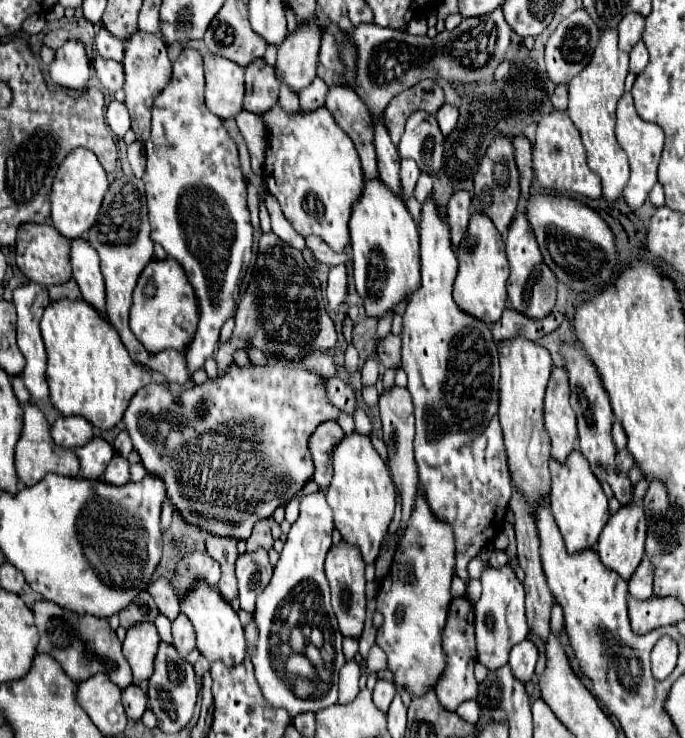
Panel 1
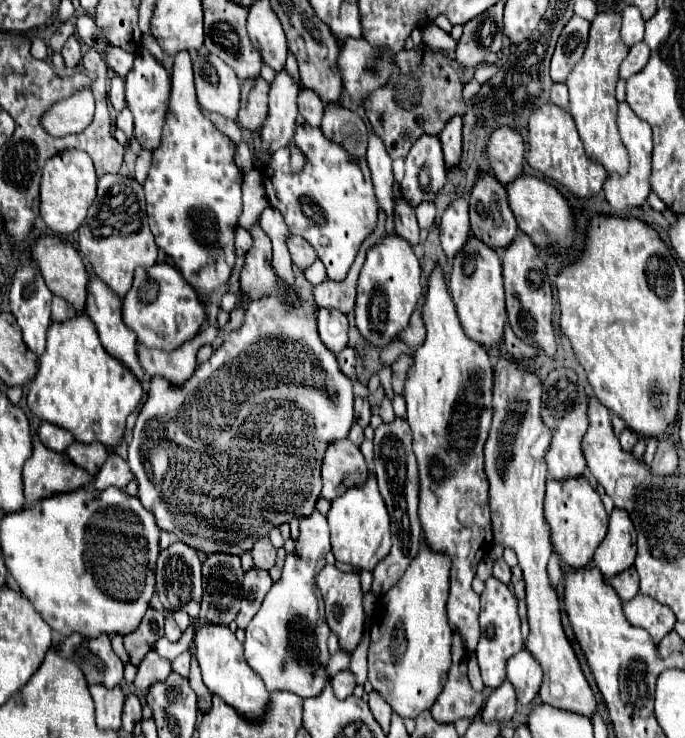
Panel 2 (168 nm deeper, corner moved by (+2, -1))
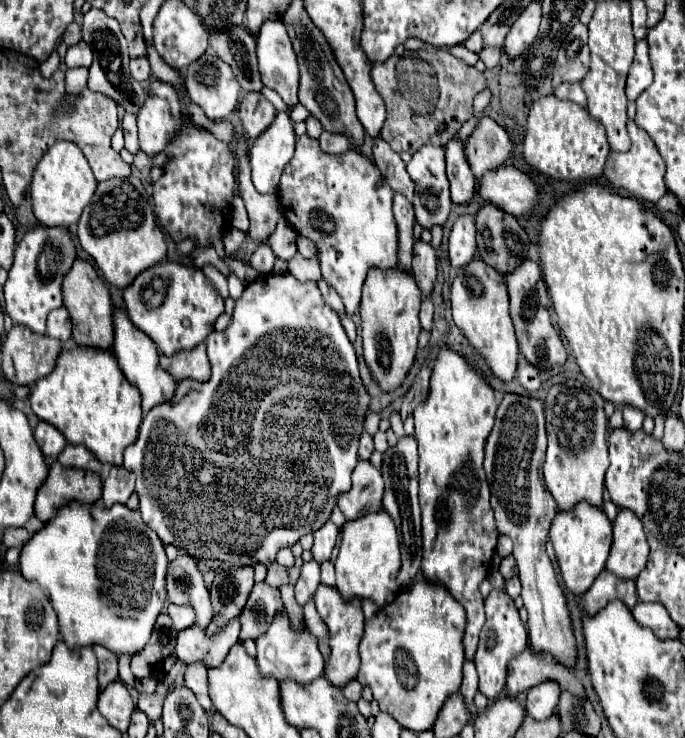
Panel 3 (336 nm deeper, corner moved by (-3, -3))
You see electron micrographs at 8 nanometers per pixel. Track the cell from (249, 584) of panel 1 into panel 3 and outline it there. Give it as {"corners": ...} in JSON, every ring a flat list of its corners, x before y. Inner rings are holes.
{"corners":[[258,582,240,614,242,630,240,630,240,642,252,638,256,640,266,632,266,628,272,624,274,616,284,610,284,604,280,600,280,590,268,586,266,582]]}

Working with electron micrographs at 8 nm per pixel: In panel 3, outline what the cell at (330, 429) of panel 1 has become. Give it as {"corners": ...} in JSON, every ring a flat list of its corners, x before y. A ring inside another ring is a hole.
{"corners":[[360,460,352,472,352,488,338,496,338,508,348,520,356,520,368,512,382,510,384,480,382,474,366,460]]}

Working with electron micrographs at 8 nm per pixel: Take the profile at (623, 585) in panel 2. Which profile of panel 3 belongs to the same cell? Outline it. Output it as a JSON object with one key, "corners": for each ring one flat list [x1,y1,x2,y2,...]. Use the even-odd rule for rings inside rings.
{"corners":[[604,570,596,578,596,582,590,586,590,590,580,598,580,610,582,614,594,616,612,600,620,600,628,608,634,608,638,602,636,586,634,586,634,580,616,578,614,574]]}

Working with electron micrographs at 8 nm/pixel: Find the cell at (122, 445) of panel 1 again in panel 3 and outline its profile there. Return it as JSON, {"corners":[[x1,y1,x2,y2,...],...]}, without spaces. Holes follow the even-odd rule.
{"corners":[[114,310,114,356,124,372,124,376,128,378,128,382,132,386,136,386,142,394,142,410,144,414,158,406,160,402,168,402,174,392,176,392,176,380,172,380,172,376,168,376,168,372,164,372,164,368,160,368,160,354,158,354,158,346,152,342,152,338,148,338,144,332,140,332,138,328,134,328,134,324,128,320,124,310]]}

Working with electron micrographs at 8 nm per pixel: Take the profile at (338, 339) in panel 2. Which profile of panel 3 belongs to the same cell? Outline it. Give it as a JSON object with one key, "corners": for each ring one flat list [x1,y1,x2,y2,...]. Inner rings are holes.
{"corners":[[320,278,320,282,318,282,318,288,320,288,320,292,322,292,322,296,324,296,324,300,332,306,332,310,338,314,338,316,342,316,342,314,346,314,344,312,344,306,342,306,342,300,340,300,340,296,336,294,336,290,324,280,324,278]]}

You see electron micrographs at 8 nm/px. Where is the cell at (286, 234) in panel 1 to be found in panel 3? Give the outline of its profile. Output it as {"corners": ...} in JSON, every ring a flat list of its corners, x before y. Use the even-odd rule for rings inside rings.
{"corners":[[258,246,250,258,250,266,260,274,260,272,272,272,276,262,276,256,268,250,268,246]]}

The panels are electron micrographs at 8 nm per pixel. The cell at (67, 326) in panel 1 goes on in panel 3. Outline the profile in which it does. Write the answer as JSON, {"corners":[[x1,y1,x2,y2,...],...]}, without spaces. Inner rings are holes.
{"corners":[[74,346,64,350,54,372,32,386,30,404,32,412,58,428,68,444,86,446,102,464,110,466,122,464,124,448,136,442,142,422,140,392,128,384,110,352,94,348,84,350]]}

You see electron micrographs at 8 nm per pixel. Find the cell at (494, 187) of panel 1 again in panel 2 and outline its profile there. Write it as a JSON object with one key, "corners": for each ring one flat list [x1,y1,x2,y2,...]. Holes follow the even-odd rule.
{"corners":[[485,172,477,178,469,196,469,216,473,234,491,248,505,248,517,236,517,222,507,202,507,188,505,184,499,184,491,172]]}

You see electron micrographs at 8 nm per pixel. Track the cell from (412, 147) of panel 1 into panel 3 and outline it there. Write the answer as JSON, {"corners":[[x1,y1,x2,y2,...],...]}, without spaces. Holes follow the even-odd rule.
{"corners":[[424,146,424,148,420,148,416,154,412,154,412,160,406,164,406,172,410,174,410,178,412,178,412,182,416,184,416,188,414,188,414,210,416,210,416,222,422,226,422,230,430,230,432,226,444,226,446,224,446,220,448,220,448,214,450,214,450,208,452,208,452,202,450,202,450,192,448,192,448,178,446,178,446,166,444,166,444,148,442,146]]}

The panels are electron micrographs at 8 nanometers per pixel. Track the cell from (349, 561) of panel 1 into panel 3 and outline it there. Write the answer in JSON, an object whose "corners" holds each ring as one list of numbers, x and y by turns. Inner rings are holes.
{"corners":[[320,584,316,594,314,594,314,604,316,604,316,610,322,618,322,622,326,624,328,628,328,642,330,642,330,658,326,662,326,668,324,668,324,676,326,680,334,686,334,688,344,688,350,680,356,678,356,672,358,672,358,664,360,664,360,658,358,658,358,644,362,640,362,634,364,634,364,616,362,616,362,606,358,600,352,600,352,602,344,602,340,594,336,594,334,588,330,586,324,586]]}

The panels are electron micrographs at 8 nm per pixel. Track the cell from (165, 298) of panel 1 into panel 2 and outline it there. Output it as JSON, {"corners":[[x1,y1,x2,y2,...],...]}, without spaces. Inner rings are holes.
{"corners":[[155,264,135,272,133,286,123,298,123,320,143,346,175,350,183,342,197,336,201,324,205,322,205,308,195,288,187,284,177,268,169,264]]}

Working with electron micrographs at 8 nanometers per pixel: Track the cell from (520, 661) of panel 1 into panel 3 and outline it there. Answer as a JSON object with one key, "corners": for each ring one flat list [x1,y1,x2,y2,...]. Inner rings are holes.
{"corners":[[552,680,542,682,538,686,532,686,528,690,528,698,526,698,528,716,534,718,534,720,550,718,552,712,556,710,558,696,560,696,560,686,556,682,552,682]]}

